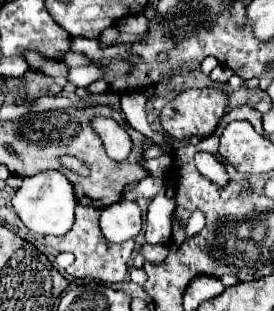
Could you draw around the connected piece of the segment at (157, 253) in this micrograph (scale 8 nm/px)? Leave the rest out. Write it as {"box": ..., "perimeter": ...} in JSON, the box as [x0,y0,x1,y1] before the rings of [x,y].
{"box":[140,244,168,264],"perimeter":[[[144,244],[144,246],[140,248],[140,252],[146,256],[146,260],[148,260],[148,262],[160,264],[160,262],[166,258],[168,248],[166,248],[166,244],[160,244],[160,246],[150,246],[150,244]]]}

